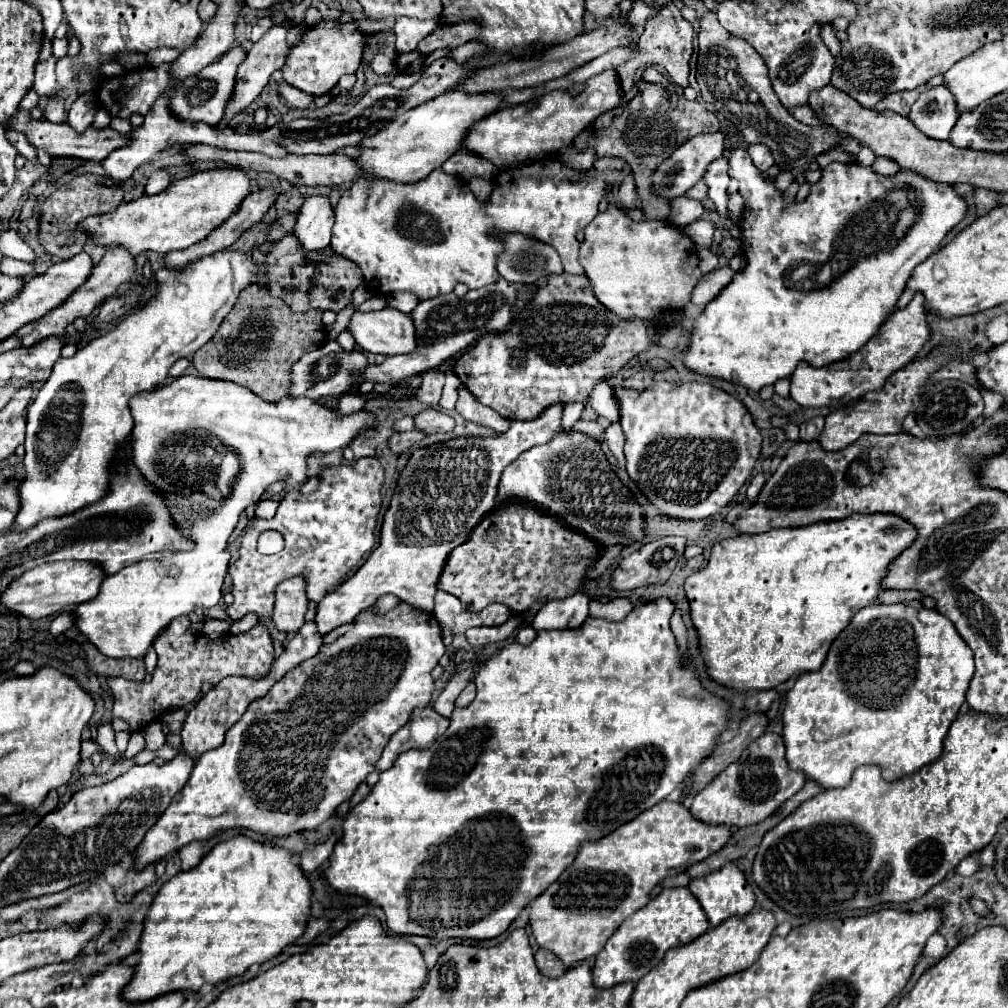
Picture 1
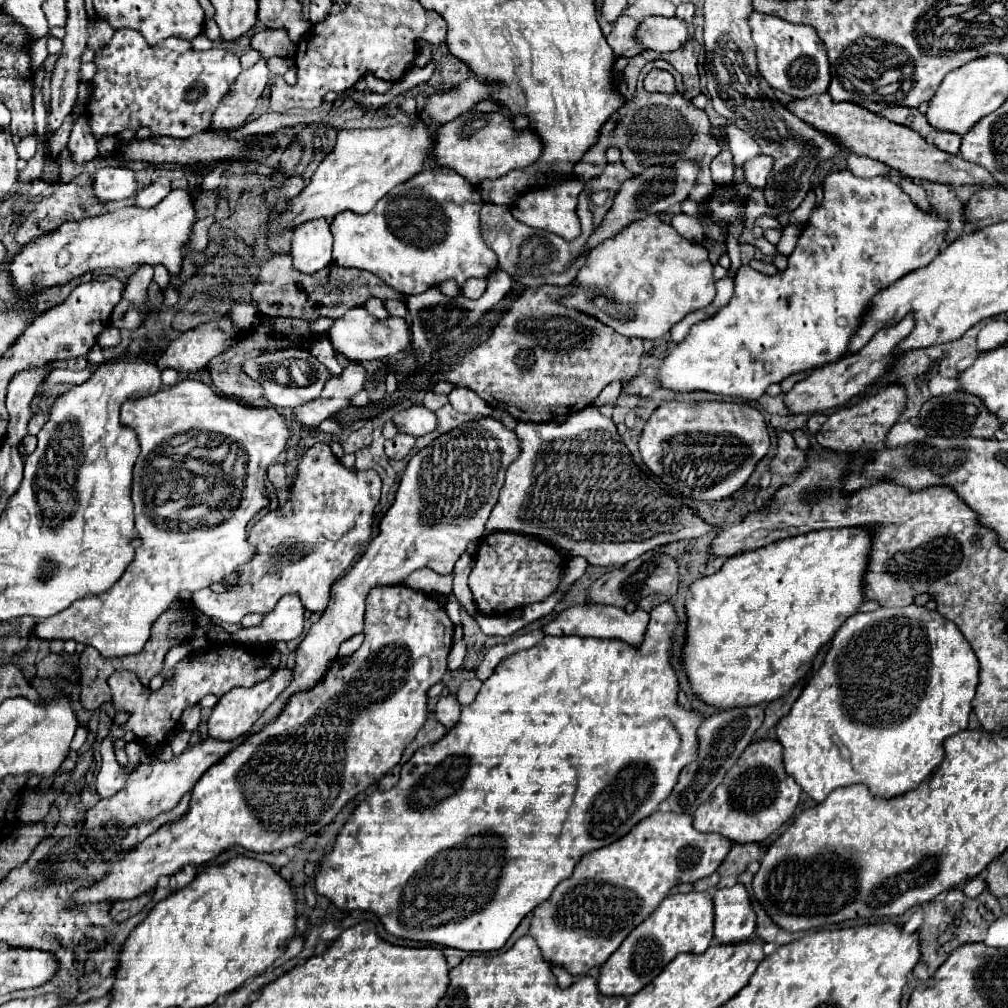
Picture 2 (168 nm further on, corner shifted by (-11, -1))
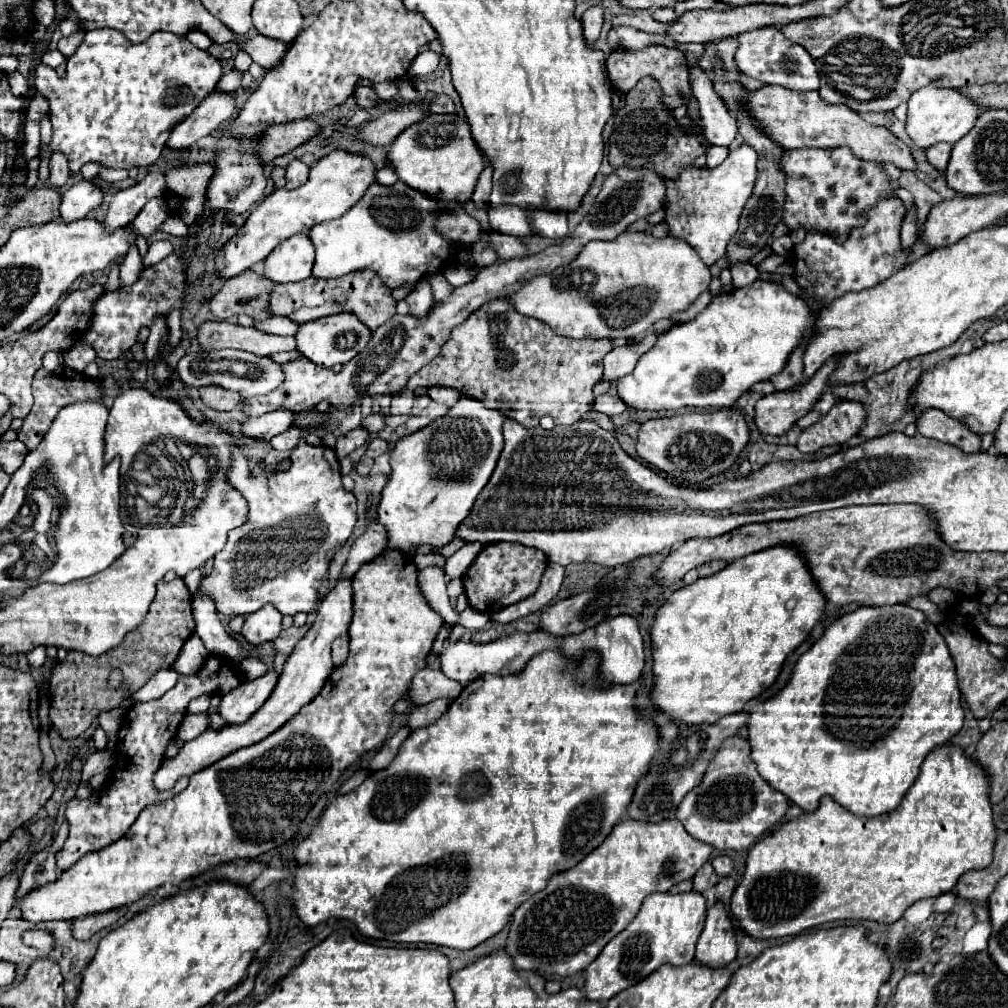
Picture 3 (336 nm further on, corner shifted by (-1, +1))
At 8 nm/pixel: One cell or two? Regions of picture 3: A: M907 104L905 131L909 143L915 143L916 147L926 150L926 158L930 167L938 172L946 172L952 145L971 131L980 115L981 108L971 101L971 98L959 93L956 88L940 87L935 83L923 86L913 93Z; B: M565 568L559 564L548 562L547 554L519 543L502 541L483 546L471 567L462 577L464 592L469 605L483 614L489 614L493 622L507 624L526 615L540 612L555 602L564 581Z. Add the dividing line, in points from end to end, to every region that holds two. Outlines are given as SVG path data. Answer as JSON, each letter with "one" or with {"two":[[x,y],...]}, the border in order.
{"A":{"two":[[951,146],[947,142],[941,141],[936,142],[926,150]]},"B":{"two":[[548,562],[542,572],[537,588],[532,593],[496,610],[490,615]]}}

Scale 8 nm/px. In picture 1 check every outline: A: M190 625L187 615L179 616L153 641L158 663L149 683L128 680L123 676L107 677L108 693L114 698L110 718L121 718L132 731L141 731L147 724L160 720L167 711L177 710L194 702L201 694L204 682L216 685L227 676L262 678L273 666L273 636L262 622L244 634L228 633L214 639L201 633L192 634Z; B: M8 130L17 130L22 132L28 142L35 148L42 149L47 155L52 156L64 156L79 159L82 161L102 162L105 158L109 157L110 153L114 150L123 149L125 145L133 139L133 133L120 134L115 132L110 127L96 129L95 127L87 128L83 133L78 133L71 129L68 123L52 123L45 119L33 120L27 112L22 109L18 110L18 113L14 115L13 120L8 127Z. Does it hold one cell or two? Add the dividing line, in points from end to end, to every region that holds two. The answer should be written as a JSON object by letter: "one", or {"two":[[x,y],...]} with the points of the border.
{"A":"one","B":"one"}

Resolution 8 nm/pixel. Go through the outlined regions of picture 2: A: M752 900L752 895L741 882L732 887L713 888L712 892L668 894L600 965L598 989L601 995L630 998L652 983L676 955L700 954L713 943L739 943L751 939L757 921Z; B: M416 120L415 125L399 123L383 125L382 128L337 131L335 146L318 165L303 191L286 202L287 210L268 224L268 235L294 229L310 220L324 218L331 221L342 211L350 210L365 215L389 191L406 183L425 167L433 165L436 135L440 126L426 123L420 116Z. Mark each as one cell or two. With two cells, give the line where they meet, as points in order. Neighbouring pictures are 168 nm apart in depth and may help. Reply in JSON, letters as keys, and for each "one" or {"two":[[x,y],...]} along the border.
{"A":{"two":[[712,892],[713,917],[714,942]]},"B":"one"}

